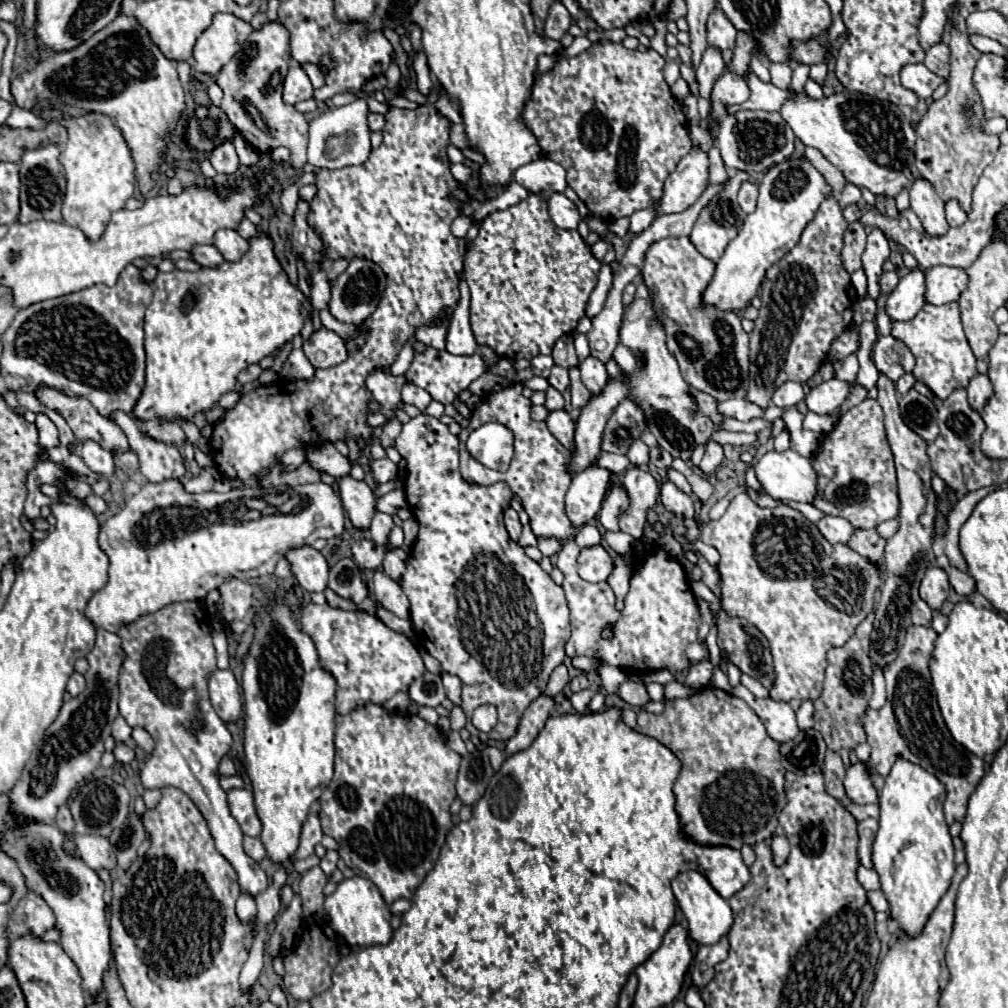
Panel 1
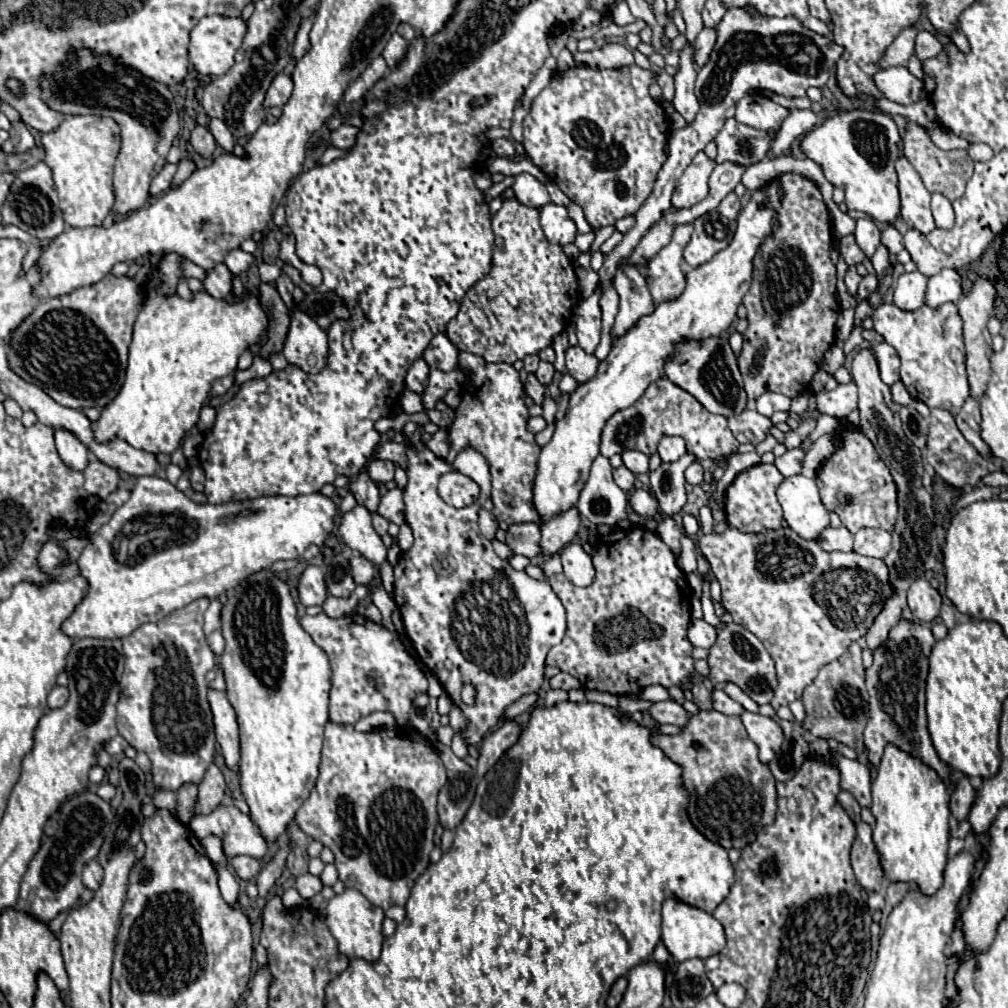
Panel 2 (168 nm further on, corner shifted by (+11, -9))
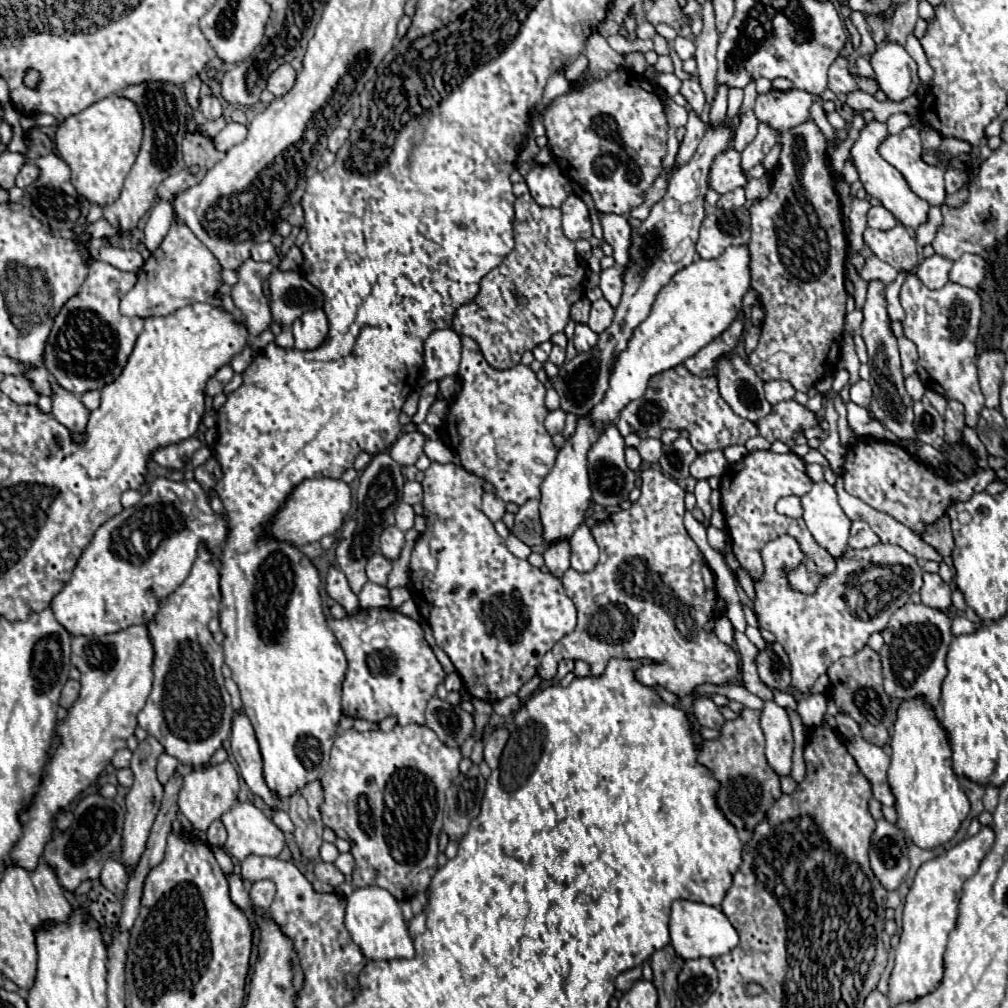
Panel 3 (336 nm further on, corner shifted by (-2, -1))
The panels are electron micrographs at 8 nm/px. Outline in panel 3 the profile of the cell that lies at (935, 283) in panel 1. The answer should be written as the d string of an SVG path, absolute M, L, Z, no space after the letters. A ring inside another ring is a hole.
M965 253L961 259L957 259L949 271L949 279L959 283L959 285L965 285L965 287L971 287L971 289L977 289L979 283L983 281L985 277L985 259L981 255L971 255L971 253Z

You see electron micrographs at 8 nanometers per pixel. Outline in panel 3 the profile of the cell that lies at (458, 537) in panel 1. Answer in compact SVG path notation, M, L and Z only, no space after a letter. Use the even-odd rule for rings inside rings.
M431 463L421 483L425 491L423 515L427 519L427 529L419 535L411 551L409 577L411 589L415 589L413 601L429 621L437 645L451 657L465 689L481 701L495 703L517 693L521 685L537 673L541 657L555 645L555 641L575 629L577 609L565 595L557 577L543 573L525 559L509 553L505 539L497 535L489 517L479 509L483 483L481 477L459 465Z

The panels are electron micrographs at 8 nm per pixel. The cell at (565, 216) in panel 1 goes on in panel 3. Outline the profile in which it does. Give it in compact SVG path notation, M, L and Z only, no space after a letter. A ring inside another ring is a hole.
M569 195L561 205L561 211L563 211L563 231L571 241L593 237L589 209L577 195Z

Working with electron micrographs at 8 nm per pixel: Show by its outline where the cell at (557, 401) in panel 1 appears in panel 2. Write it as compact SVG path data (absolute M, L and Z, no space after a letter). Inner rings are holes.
M528 375L526 383L524 383L524 389L526 389L526 395L536 403L536 405L542 405L544 403L544 393L546 393L546 387L538 383L538 379L534 375Z

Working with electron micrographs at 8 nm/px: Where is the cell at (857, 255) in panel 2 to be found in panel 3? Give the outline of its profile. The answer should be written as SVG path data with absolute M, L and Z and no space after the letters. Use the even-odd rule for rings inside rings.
M897 223L895 229L889 231L867 227L865 243L881 261L889 263L897 271L913 271L915 265L919 263L917 241L909 235L909 231L901 223Z

